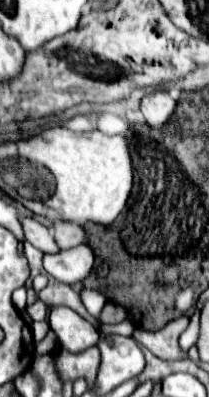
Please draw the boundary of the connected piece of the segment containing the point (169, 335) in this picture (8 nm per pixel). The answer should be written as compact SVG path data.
M189 317L169 321L163 329L153 331L153 355L159 359L187 359L187 353L179 347L179 335L187 329Z

